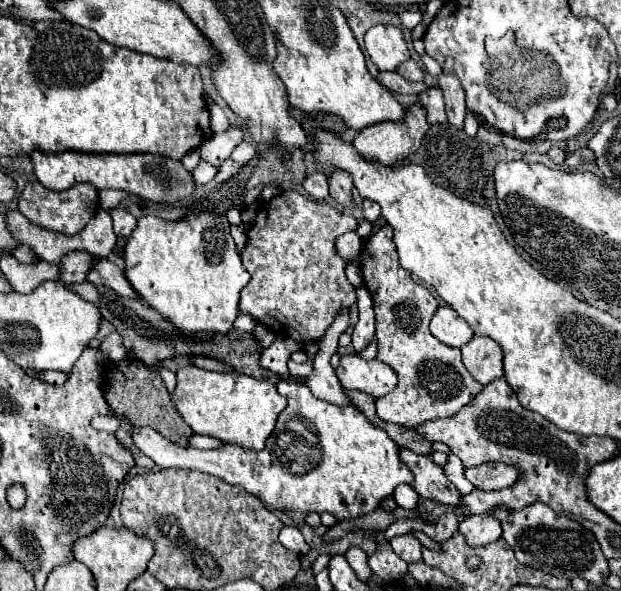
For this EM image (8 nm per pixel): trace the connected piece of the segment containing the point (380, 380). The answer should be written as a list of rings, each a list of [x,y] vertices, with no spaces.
[[[345,353],[341,357],[337,377],[345,389],[357,389],[373,397],[387,395],[397,387],[397,375],[391,365],[379,359],[365,361],[357,353]]]

